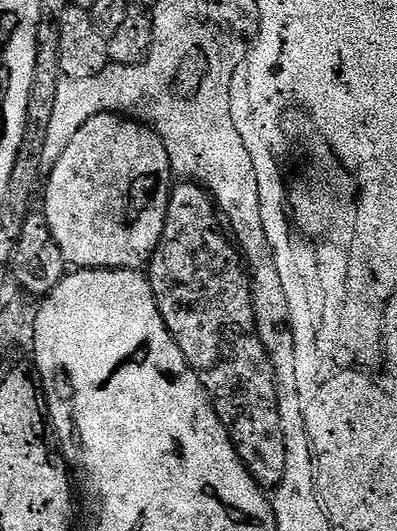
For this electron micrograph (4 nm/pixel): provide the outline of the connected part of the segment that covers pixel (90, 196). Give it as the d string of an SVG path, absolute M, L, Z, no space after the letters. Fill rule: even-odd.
M114 113L98 115L85 121L85 125L81 125L81 129L77 129L77 133L73 133L71 143L65 145L65 153L61 153L61 157L50 168L49 174L46 176L45 190L41 195L41 199L43 197L41 212L47 218L52 237L60 246L67 265L75 269L139 269L142 268L142 263L143 266L150 264L151 254L157 249L157 245L161 241L161 233L165 229L165 217L169 209L169 197L173 186L171 158L157 132L151 130L146 123L140 123L130 117Z

